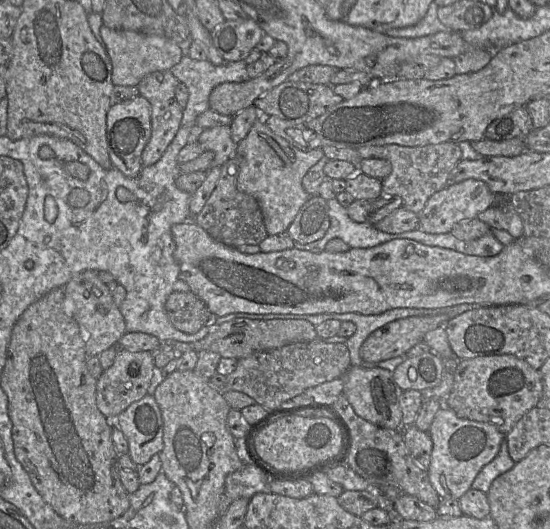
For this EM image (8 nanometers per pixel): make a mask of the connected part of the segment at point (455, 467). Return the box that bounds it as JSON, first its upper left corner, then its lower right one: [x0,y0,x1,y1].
[427,405,506,500]

